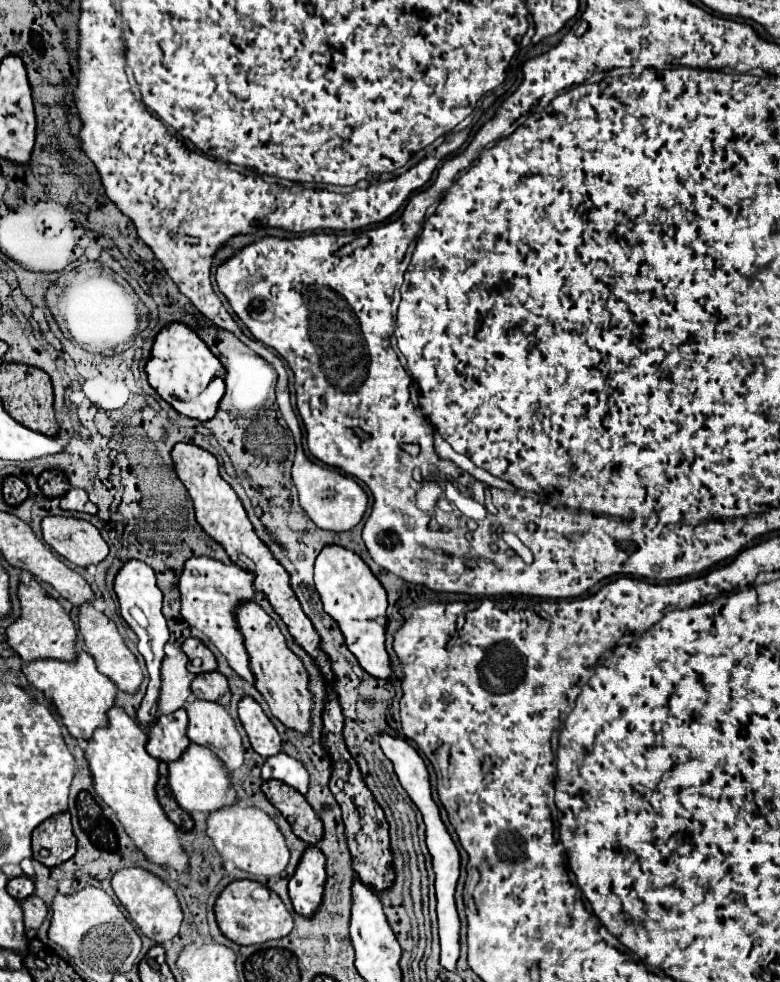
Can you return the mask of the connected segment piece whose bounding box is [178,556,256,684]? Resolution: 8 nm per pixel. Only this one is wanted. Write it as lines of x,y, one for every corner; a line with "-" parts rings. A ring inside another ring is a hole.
198,556
186,562
178,586
180,586
180,598
182,598
182,618
214,642
214,646
226,656
230,668
236,674
240,674
250,684
254,684
256,678
250,670
250,658
244,646
244,638
240,636
240,630
236,624
238,608
244,602
254,600
254,594
256,594
254,574
236,564
226,566
218,560

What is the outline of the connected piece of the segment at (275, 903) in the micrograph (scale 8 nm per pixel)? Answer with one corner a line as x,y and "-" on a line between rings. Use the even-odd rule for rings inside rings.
236,880
224,888
220,898
216,900
216,920
222,930
222,934
240,944
240,946
252,946
262,944
268,940
278,940
290,934
294,926
292,914
286,910
284,902
276,892
268,892
268,898
254,898
252,892
260,888
258,882
252,880

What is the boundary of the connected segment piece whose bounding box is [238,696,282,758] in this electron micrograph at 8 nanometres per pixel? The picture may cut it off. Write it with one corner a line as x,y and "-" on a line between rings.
250,696
242,698
238,704
238,714
254,752
258,752
262,758
268,758
280,752
282,748
280,734
254,698

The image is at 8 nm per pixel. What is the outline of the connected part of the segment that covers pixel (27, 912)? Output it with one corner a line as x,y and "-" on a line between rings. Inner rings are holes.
30,896
30,898
22,900
20,906
24,910
24,924
26,924
26,928
38,930
40,924
46,920
46,914
48,914
48,906
44,904
44,900
38,898
38,896

